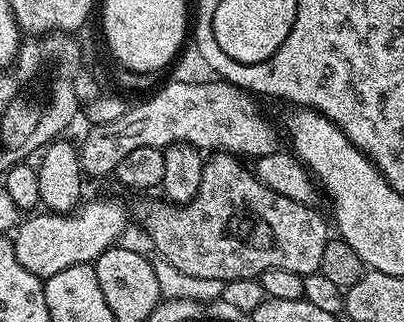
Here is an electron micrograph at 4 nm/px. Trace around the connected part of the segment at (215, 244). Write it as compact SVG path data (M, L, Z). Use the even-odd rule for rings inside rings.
M228 153L210 154L205 160L203 181L199 181L199 193L195 193L195 197L190 203L178 205L176 203L170 203L161 197L158 197L158 199L149 199L153 197L142 198L145 200L138 205L137 215L135 211L135 219L140 228L150 235L154 252L156 252L160 258L167 260L175 269L195 278L213 278L224 281L231 279L255 279L260 277L267 269L288 269L290 273L299 273L300 275L307 276L321 270L323 249L328 245L331 238L331 227L327 222L326 216L324 219L319 212L313 211L317 209L314 209L310 204L296 203L295 201L291 201L291 197L283 197L279 193L267 189L267 185L263 185L263 181L259 181L252 170L250 170L248 166L244 167L241 163L244 162L236 155Z

